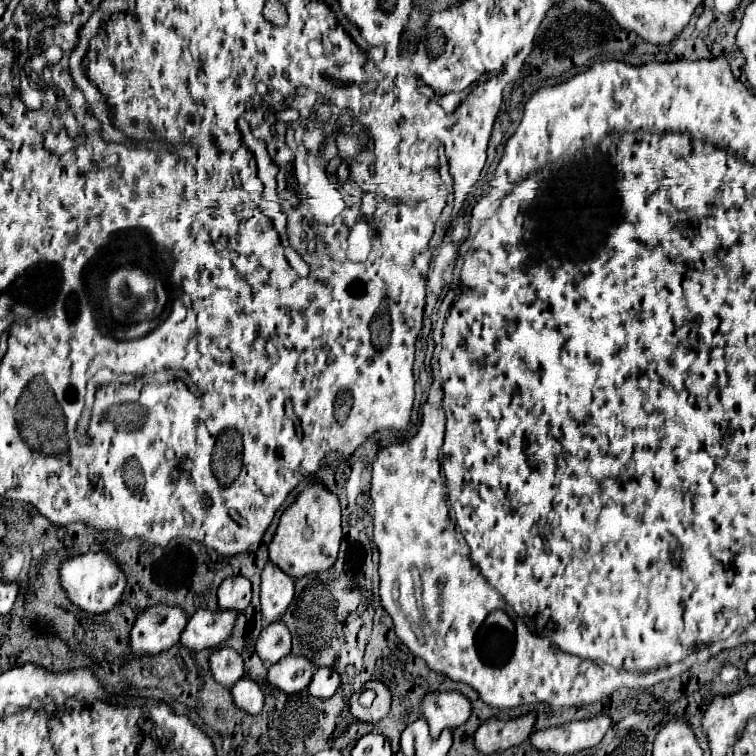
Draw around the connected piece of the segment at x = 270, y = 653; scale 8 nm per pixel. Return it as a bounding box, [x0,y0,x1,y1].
[256,622,292,666]

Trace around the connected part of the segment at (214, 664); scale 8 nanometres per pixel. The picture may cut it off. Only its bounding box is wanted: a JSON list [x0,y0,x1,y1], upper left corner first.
[210,648,242,688]

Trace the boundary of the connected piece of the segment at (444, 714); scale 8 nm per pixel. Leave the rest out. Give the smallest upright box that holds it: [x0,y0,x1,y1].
[420,692,470,736]

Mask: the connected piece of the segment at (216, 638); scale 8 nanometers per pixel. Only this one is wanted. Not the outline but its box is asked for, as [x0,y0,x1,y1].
[180,610,238,652]

